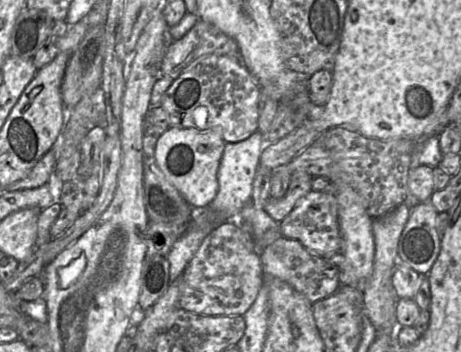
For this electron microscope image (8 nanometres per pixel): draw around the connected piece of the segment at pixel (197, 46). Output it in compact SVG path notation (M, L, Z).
M199 19L180 40L172 40L161 63L161 76L178 78L195 60L211 55L224 55L242 63L236 41L213 24Z

